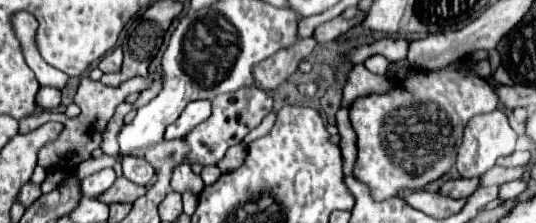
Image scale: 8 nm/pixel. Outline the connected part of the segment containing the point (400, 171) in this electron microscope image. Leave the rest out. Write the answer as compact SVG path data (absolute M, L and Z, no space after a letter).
M478 51L458 59L452 67L440 67L440 71L410 69L404 79L394 81L390 91L352 101L350 123L358 135L358 159L352 175L372 191L372 199L384 201L402 191L424 189L450 171L464 125L474 115L498 107L494 87L472 71L486 57L488 51Z

